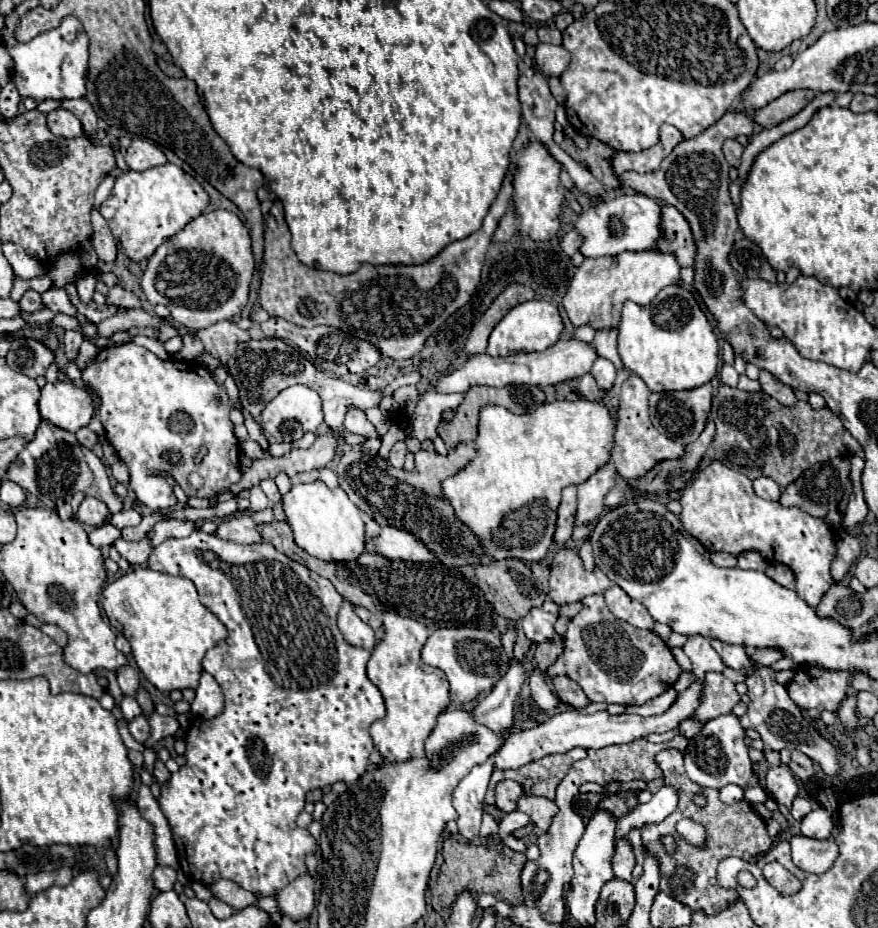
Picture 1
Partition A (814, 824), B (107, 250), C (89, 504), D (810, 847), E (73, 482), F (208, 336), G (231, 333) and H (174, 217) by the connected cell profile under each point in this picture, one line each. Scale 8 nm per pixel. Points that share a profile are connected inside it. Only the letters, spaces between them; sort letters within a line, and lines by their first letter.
A
B
C
D
E
F G
H

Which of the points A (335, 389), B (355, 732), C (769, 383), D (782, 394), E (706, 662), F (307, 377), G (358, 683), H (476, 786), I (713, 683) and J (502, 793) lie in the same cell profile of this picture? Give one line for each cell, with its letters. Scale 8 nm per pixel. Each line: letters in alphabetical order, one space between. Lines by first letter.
A F
B G
C D
E
H
I
J

